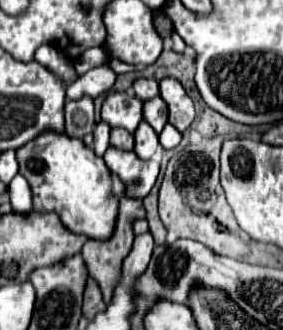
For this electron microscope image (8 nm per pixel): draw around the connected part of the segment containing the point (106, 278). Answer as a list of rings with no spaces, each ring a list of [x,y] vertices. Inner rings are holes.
[[[122,198],[120,200],[114,233],[112,233],[108,239],[104,239],[104,241],[94,241],[94,239],[90,239],[90,241],[86,241],[86,245],[84,245],[84,249],[82,249],[84,263],[86,263],[88,271],[90,271],[90,275],[98,281],[106,305],[110,305],[110,301],[112,301],[114,289],[116,289],[116,285],[120,283],[120,277],[122,277],[122,261],[124,261],[132,248],[135,237],[132,231],[132,223],[136,219],[145,218],[146,211],[141,199]]]

